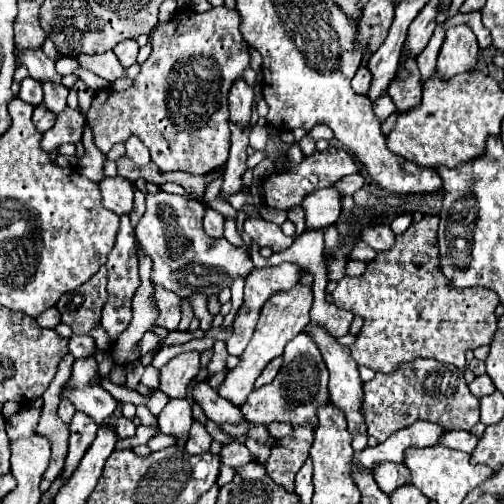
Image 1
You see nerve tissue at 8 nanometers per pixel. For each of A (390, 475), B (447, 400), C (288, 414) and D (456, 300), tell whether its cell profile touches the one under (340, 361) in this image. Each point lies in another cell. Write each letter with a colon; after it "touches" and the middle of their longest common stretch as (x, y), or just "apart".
A: apart
B: touches (361, 409)
C: touches (323, 361)
D: touches (352, 356)

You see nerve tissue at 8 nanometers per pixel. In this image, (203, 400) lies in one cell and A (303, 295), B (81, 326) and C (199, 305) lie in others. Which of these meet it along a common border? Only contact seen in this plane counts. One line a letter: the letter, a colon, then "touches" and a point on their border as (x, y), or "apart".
A: touches (227, 399)
B: apart
C: apart

